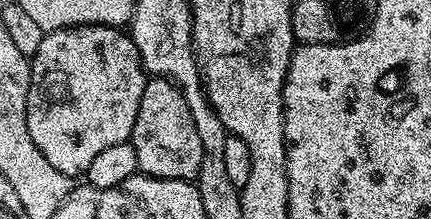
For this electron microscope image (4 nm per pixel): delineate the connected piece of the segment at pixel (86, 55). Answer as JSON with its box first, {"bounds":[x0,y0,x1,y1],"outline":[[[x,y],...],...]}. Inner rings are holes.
{"bounds":[26,25,148,179],"outline":[[[73,25],[71,29],[58,29],[55,33],[45,34],[30,63],[26,118],[32,143],[40,147],[44,159],[48,159],[56,171],[71,179],[81,178],[100,151],[130,140],[147,80],[148,74],[142,67],[136,43],[129,32],[121,28],[112,25]]]}

